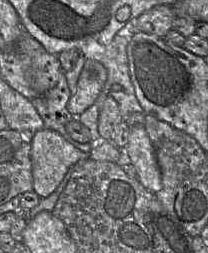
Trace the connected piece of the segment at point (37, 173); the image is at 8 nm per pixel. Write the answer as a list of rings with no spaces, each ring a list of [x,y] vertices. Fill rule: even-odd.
[[[47,128],[36,132],[31,141],[33,192],[35,192],[40,198],[50,196],[62,182],[67,169],[88,158],[88,153],[75,148],[58,132]]]

